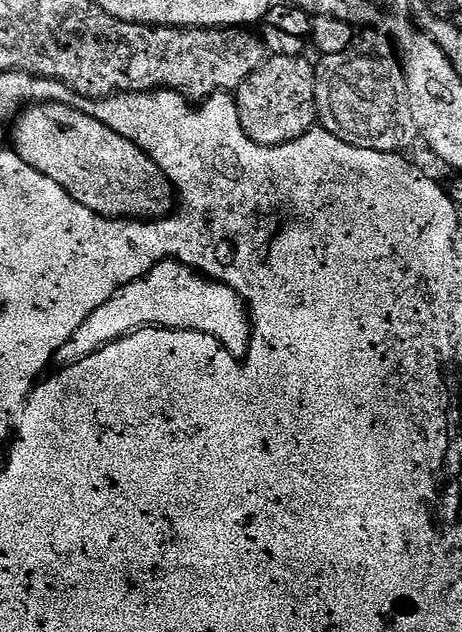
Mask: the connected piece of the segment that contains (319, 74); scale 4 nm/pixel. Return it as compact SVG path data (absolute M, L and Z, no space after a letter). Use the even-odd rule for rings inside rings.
M367 29L364 35L356 34L352 43L344 52L333 53L332 55L324 55L315 63L315 114L317 123L322 130L333 133L333 137L337 137L341 141L345 141L354 147L361 149L373 149L374 151L394 151L396 153L407 153L414 143L420 138L417 129L417 121L413 121L413 109L409 105L409 93L407 92L407 82L403 76L403 65L397 54L396 48L393 46L392 40L386 34L378 35L377 32L371 31L375 29Z

